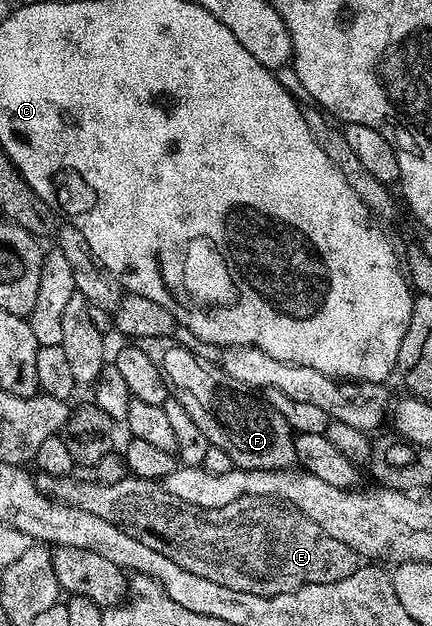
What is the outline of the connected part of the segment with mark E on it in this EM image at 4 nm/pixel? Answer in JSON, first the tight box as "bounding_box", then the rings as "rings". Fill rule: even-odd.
{"bounding_box":[38,474,362,599],"rings":[[[41,474],[38,482],[41,491],[51,498],[84,509],[86,513],[94,513],[94,517],[102,517],[102,521],[120,527],[122,533],[138,537],[142,545],[150,545],[150,549],[162,553],[162,557],[170,557],[170,561],[182,565],[182,569],[190,569],[190,573],[206,577],[206,581],[226,585],[226,589],[234,589],[238,593],[254,593],[269,599],[275,595],[297,591],[311,583],[346,581],[346,577],[350,577],[362,566],[361,556],[350,549],[350,545],[334,541],[334,537],[330,537],[317,523],[310,521],[306,513],[279,499],[247,495],[238,501],[230,501],[230,505],[222,505],[222,509],[202,509],[178,501],[178,497],[171,495],[155,479],[125,477],[117,483],[87,483],[84,479],[74,478],[52,478]]]}

